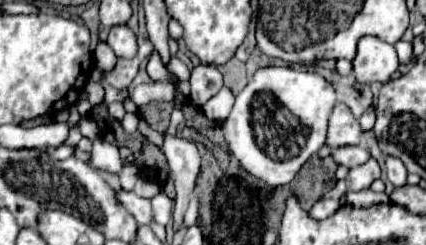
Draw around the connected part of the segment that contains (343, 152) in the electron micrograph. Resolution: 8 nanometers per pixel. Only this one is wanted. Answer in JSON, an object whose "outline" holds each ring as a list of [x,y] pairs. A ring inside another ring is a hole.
{"outline":[[[342,146],[342,148],[332,150],[332,158],[336,164],[354,168],[354,166],[364,164],[370,158],[370,152],[364,146]]]}

